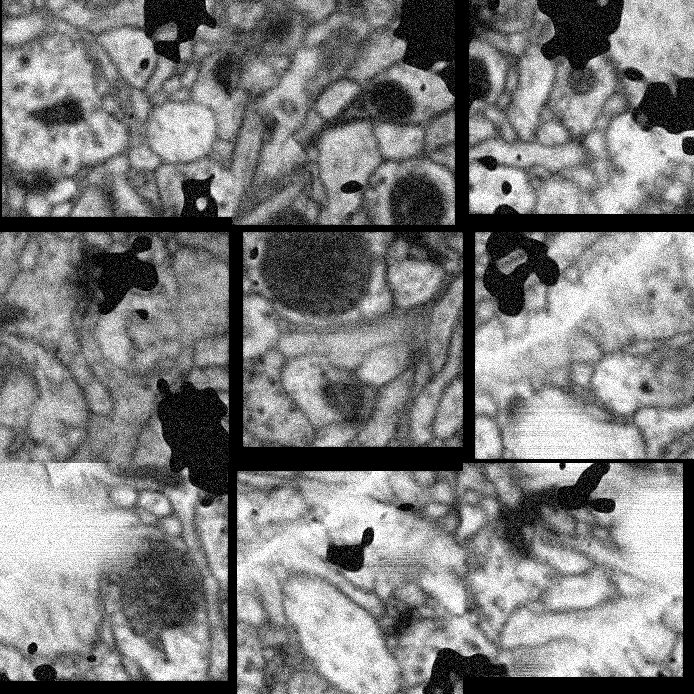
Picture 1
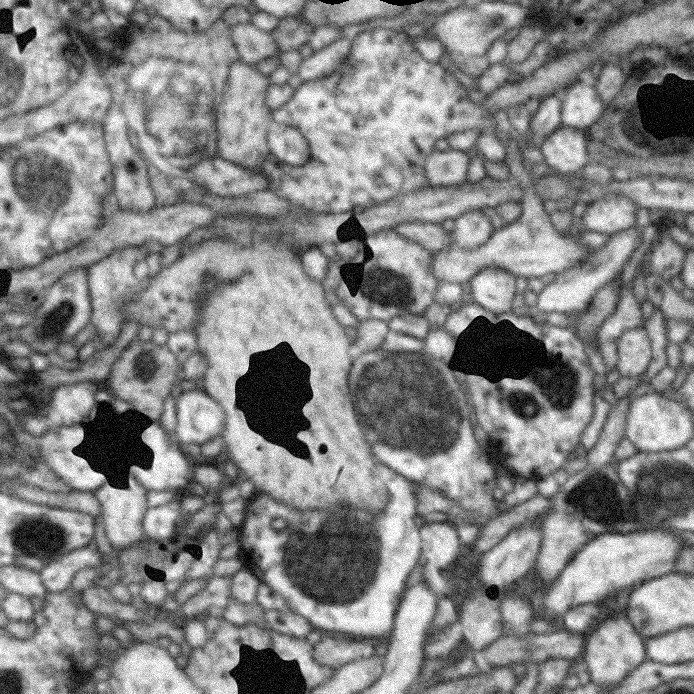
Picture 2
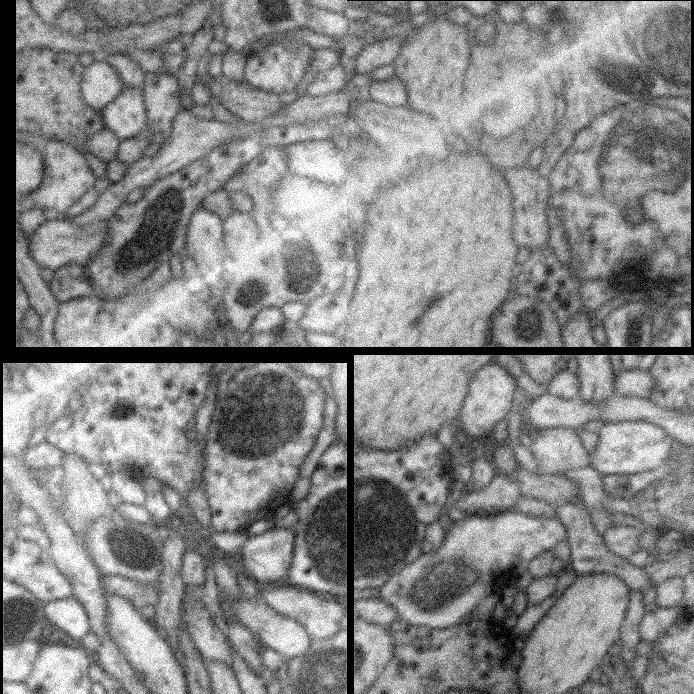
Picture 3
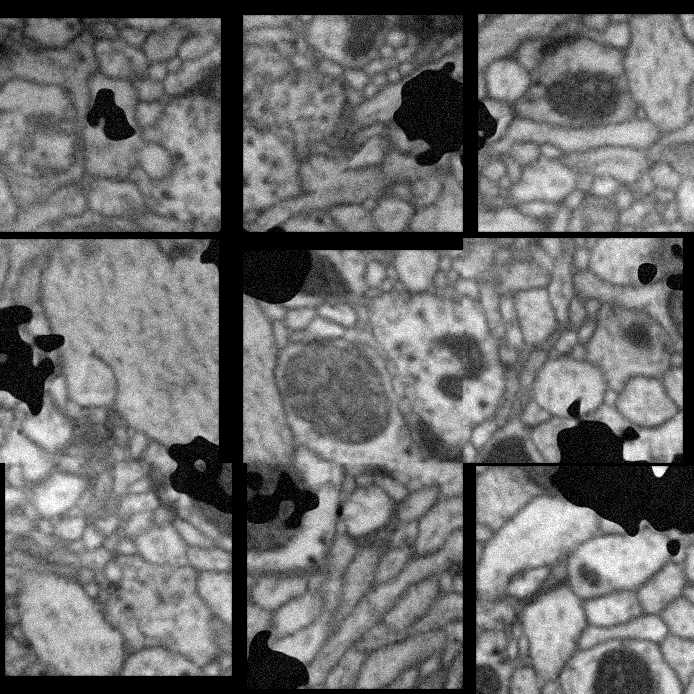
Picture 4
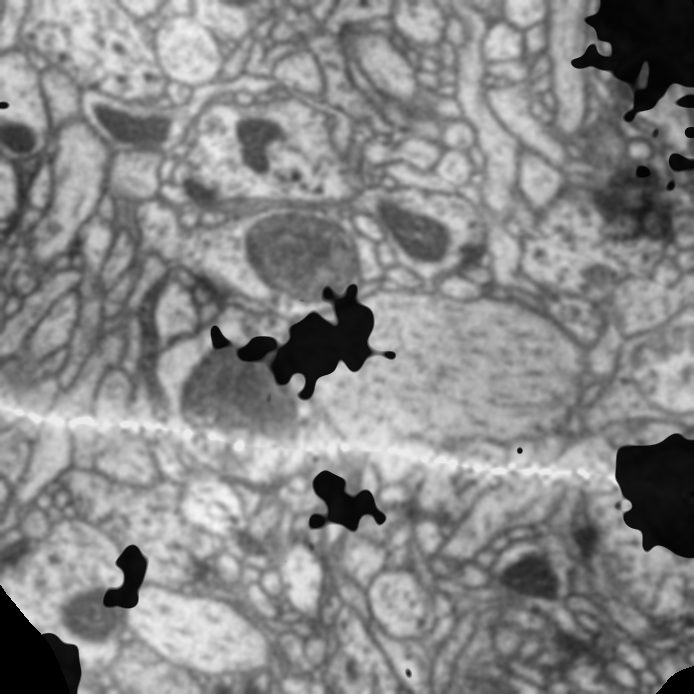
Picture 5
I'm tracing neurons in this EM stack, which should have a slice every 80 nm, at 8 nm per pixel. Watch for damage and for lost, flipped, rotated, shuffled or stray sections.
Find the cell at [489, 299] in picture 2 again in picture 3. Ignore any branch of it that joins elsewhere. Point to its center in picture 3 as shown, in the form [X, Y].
[204, 235]

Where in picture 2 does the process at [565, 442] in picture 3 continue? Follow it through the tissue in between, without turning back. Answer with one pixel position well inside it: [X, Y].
[122, 501]

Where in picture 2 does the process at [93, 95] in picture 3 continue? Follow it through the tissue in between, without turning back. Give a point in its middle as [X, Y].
[580, 106]

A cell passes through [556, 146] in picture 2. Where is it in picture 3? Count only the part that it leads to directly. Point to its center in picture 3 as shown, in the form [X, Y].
[127, 116]

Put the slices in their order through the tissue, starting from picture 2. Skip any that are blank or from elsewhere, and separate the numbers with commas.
2, 4, 5, 1, 3

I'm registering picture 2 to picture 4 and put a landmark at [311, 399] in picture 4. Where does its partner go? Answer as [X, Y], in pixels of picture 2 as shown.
[382, 412]

